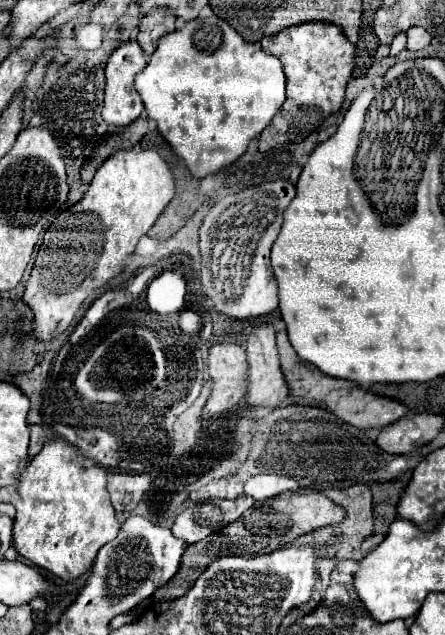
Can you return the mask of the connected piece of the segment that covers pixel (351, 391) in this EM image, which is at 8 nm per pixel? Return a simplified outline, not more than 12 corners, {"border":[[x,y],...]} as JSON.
{"border":[[276,334],[280,368],[296,404],[326,408],[356,428],[382,428],[406,406],[324,376]]}

